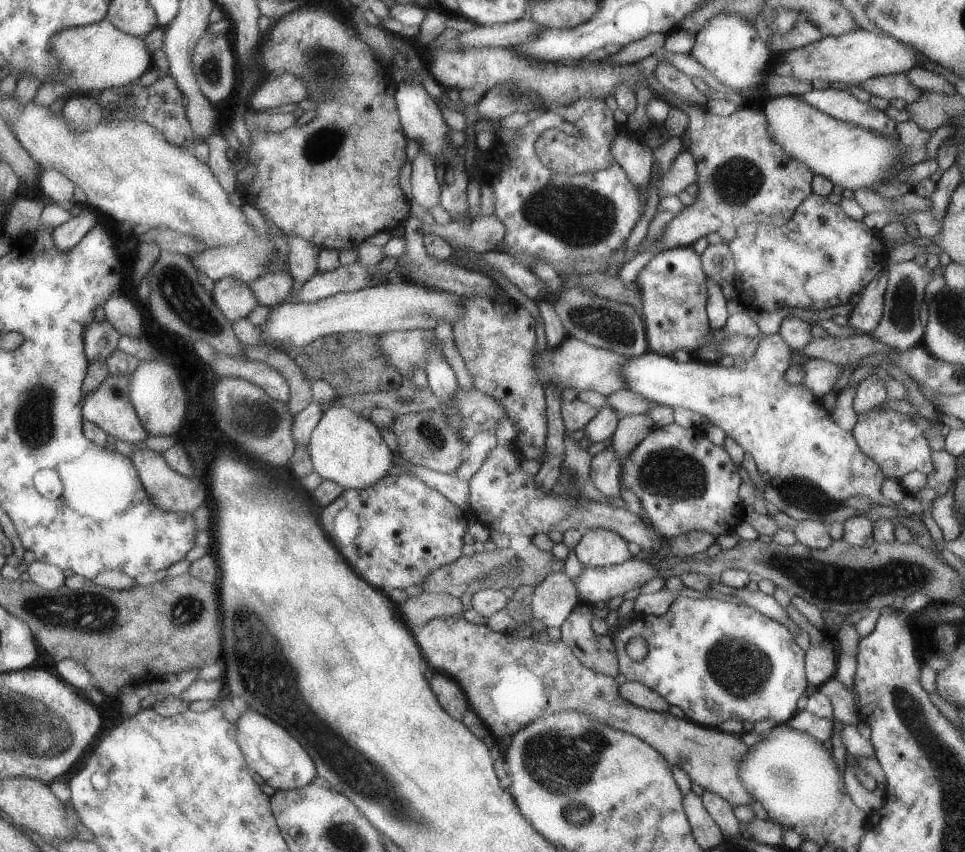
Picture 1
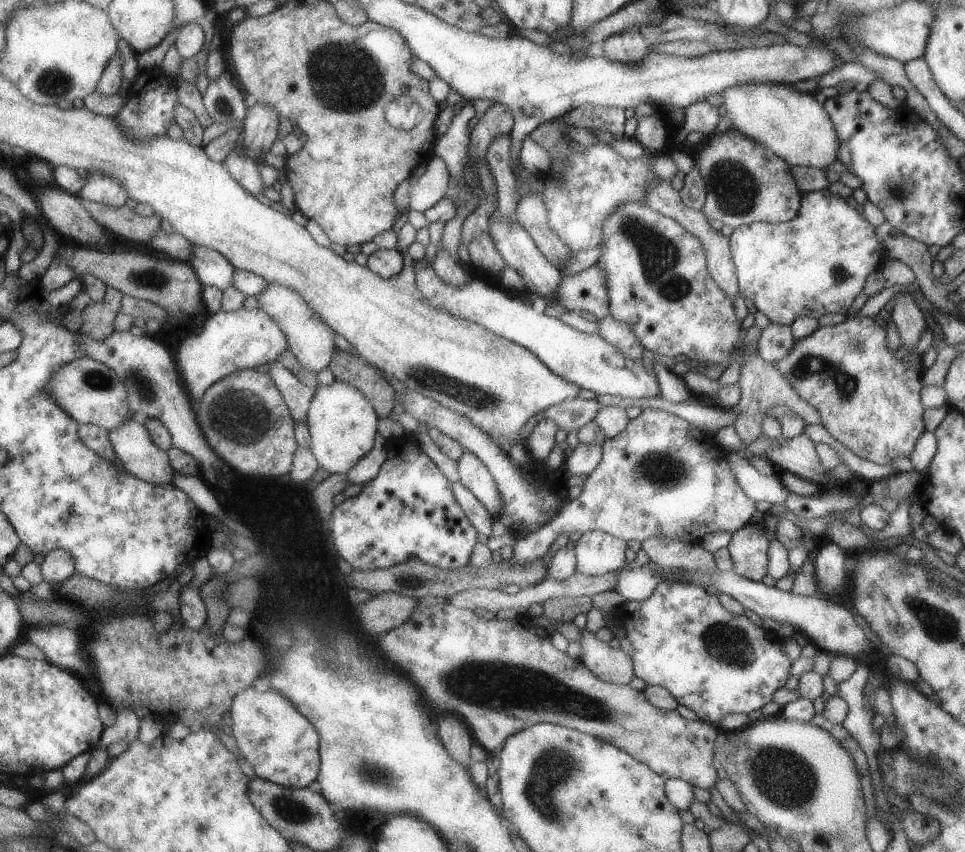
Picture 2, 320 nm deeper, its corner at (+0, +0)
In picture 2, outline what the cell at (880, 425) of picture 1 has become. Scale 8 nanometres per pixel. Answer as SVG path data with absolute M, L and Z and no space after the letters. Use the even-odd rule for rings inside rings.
M852 317L840 324L819 326L818 330L795 343L787 355L774 361L798 396L819 412L826 430L856 456L888 465L896 457L909 456L918 437L926 431L921 399L923 370L914 368L906 359L896 359L887 345L887 332L872 317Z

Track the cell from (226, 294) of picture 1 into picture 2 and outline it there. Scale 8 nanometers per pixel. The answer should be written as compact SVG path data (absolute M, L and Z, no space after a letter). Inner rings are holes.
M194 245L189 263L204 286L212 285L225 290L233 284L231 278L235 266L213 248Z

